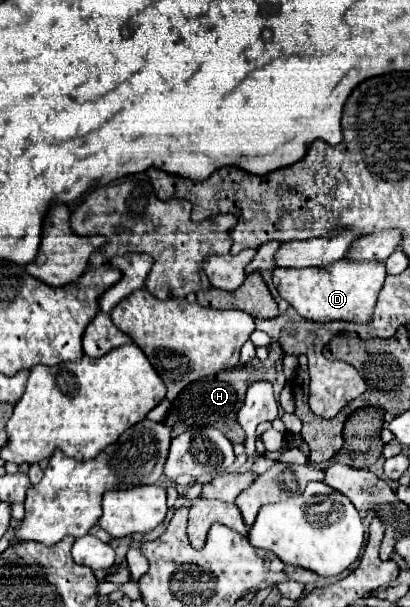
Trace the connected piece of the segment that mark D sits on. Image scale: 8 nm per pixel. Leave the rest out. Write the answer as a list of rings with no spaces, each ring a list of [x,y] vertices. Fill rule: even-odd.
[[[336,260],[324,268],[276,268],[272,272],[274,286],[278,294],[306,320],[312,322],[332,322],[346,320],[366,324],[374,314],[378,292],[382,290],[386,278],[386,268],[380,262],[352,262]]]

